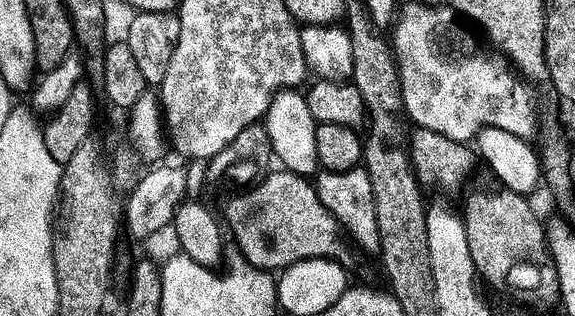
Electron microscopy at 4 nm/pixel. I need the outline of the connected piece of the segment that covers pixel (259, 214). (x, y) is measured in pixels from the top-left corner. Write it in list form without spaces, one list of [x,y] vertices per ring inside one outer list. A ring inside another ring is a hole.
[[[290,171],[279,172],[283,173],[271,173],[268,177],[266,174],[258,184],[248,188],[251,189],[248,193],[233,198],[227,205],[226,224],[229,229],[231,224],[231,229],[235,232],[235,241],[243,252],[242,260],[255,268],[267,270],[272,275],[294,269],[302,261],[335,261],[342,269],[354,271],[359,265],[360,254],[353,248],[339,220],[327,210],[325,203],[321,203],[318,188],[312,182],[310,185],[306,176]]]

